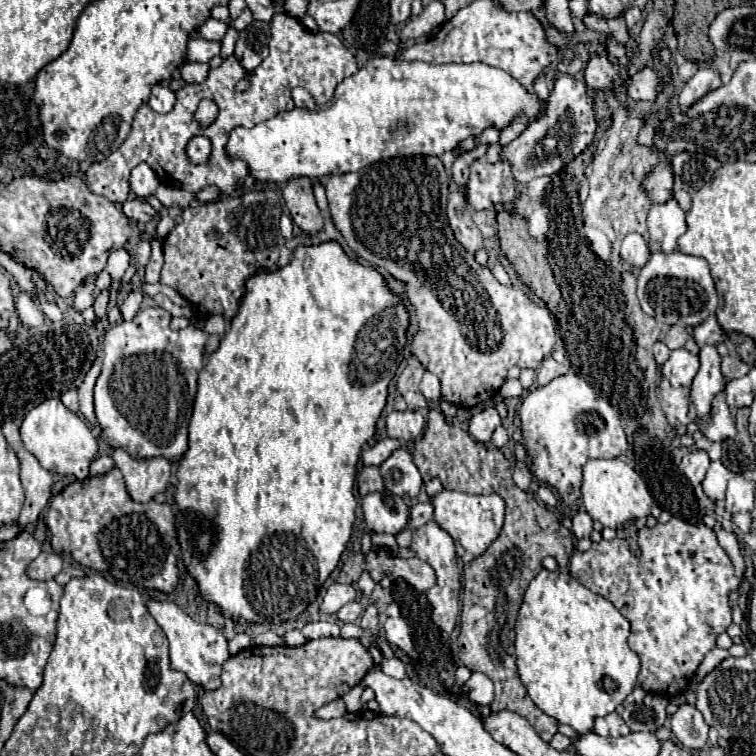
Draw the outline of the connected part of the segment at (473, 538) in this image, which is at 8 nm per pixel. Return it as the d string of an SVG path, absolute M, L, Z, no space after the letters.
M443 489L435 497L431 497L431 505L435 509L433 521L453 537L457 555L463 561L471 561L471 559L483 555L483 551L497 539L497 535L503 527L505 503L499 495L469 495L469 493L461 493L461 491Z

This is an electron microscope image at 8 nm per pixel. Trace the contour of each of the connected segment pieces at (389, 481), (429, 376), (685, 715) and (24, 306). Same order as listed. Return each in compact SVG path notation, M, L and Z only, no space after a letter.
M397 449L381 467L381 477L385 481L385 487L399 495L399 497L417 497L423 479L421 473L417 471L413 457L407 449Z
M425 373L423 381L421 381L421 393L429 403L435 403L439 397L439 379L433 373Z
M681 705L679 711L671 715L671 731L685 749L699 751L707 745L709 727L703 721L703 715L691 705Z
M21 292L15 301L15 307L19 319L24 325L39 327L44 323L45 315L30 294Z

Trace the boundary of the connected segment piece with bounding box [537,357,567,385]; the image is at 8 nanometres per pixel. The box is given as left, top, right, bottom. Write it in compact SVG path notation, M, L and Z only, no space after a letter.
M547 357L543 361L543 365L541 365L541 369L539 369L537 379L539 379L539 385L547 385L551 379L555 379L559 375L565 375L565 373L567 373L567 367L565 365L557 363L553 357Z

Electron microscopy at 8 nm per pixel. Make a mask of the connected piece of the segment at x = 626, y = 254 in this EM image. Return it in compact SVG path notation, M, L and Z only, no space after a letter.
M627 235L621 243L621 259L629 265L635 265L635 267L643 267L647 263L647 259L651 257L649 253L649 247L645 243L645 239L641 235Z

